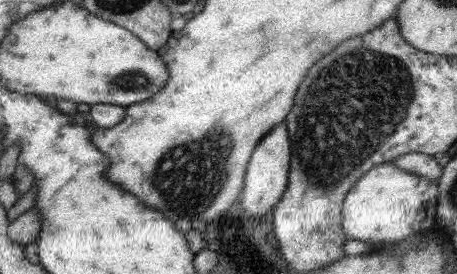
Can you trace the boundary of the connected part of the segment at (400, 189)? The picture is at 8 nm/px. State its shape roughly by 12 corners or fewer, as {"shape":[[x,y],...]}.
{"shape":[[376,165],[346,192],[346,239],[384,250],[434,226],[436,181]]}

